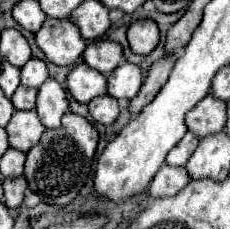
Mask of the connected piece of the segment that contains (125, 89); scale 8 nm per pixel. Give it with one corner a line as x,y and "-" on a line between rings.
129,62
119,64
119,68
115,68
113,72
107,74
107,90
113,98
131,100
133,96
137,96
141,82
143,82
141,70

